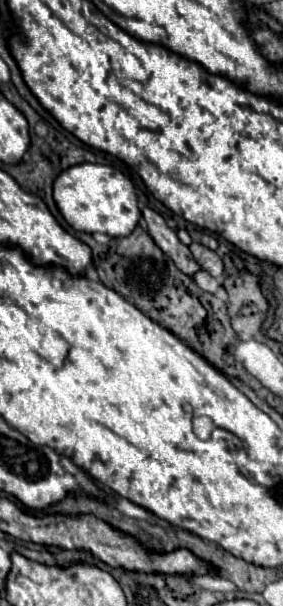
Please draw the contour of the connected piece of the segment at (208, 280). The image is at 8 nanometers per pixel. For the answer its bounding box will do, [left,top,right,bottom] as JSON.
[193,271,221,295]

